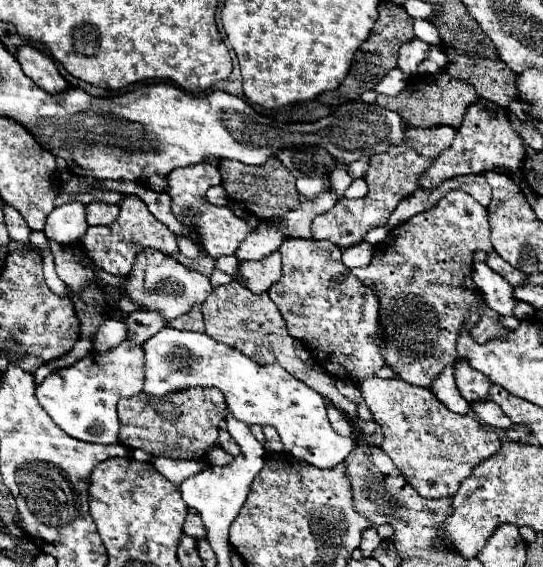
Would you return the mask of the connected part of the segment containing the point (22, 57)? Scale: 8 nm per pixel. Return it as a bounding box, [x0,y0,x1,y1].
[17,44,67,94]

